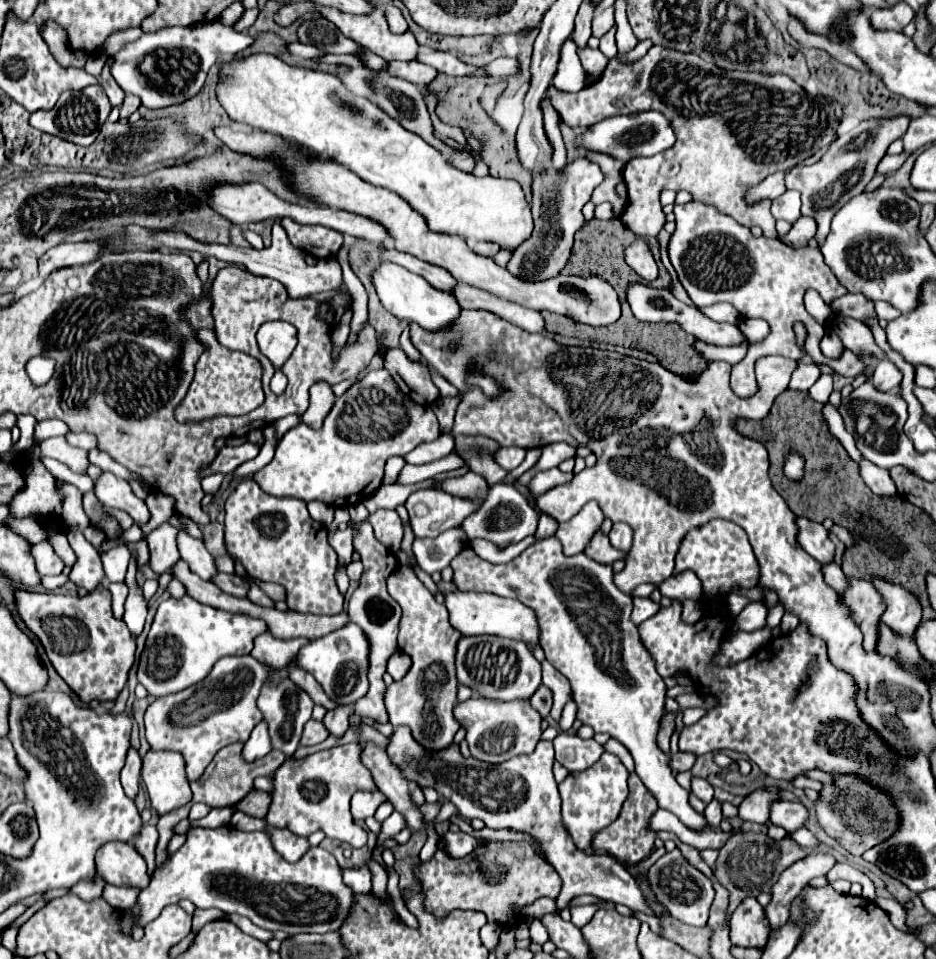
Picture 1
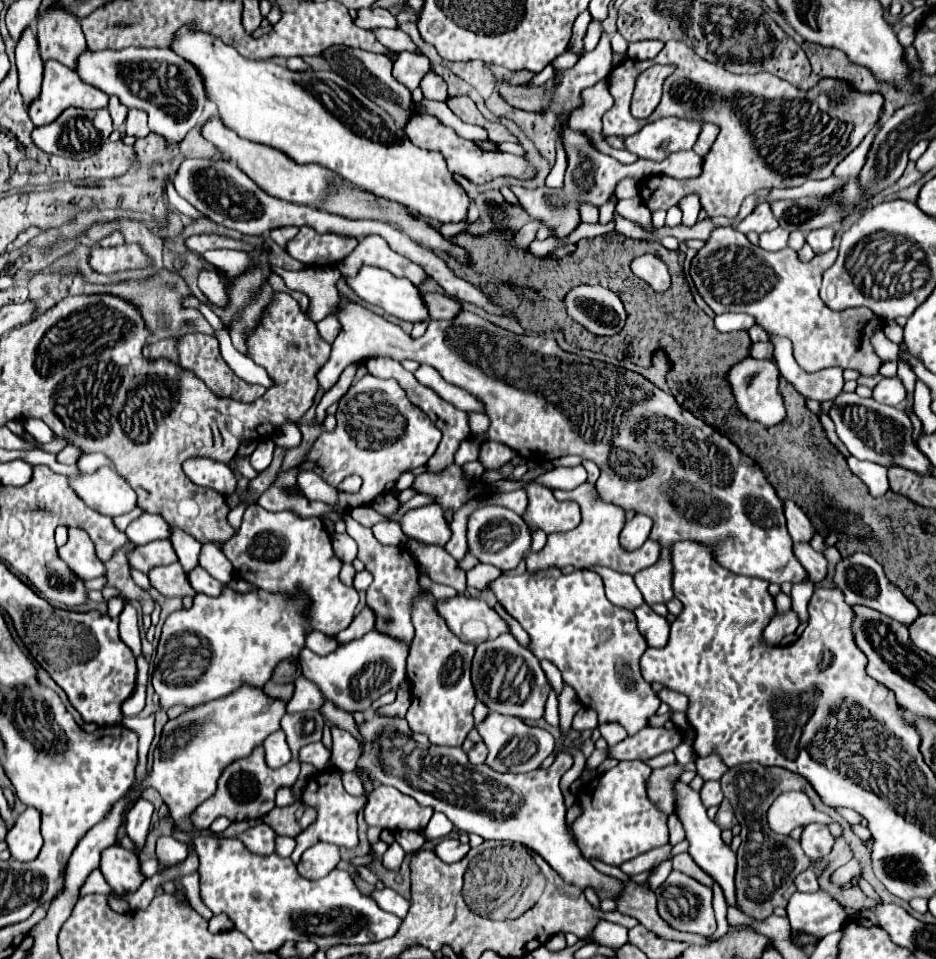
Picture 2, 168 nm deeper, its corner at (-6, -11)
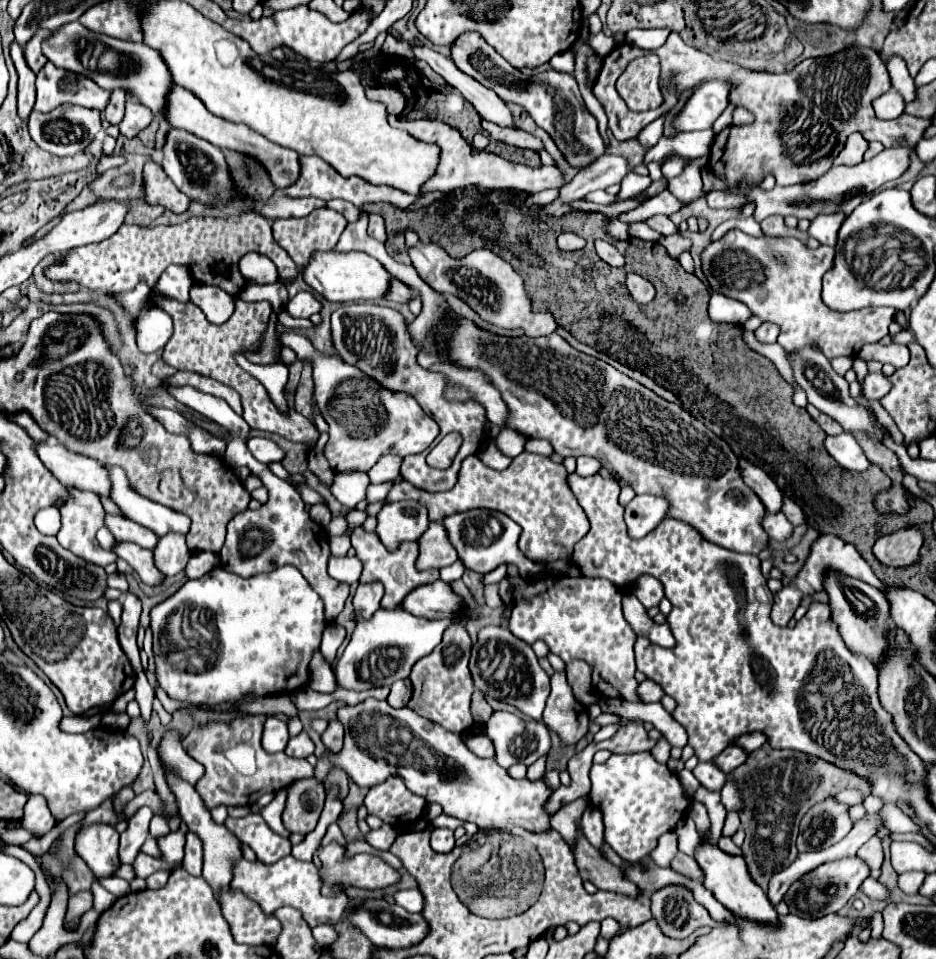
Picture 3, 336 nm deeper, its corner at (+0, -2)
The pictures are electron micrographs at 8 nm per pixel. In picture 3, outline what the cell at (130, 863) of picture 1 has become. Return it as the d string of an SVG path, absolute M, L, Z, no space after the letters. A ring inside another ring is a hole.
M92 823L76 833L76 853L86 861L96 877L110 877L120 863L116 863L118 831L106 823Z

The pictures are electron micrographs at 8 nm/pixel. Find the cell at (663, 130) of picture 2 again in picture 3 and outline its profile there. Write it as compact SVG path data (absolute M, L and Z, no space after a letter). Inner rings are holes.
M710 81L696 89L688 99L682 113L674 119L678 131L702 131L712 129L714 121L730 103L730 85L728 81Z

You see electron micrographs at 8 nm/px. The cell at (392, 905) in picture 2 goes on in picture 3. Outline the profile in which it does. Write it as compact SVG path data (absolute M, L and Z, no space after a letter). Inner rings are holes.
M408 889L408 891L398 891L394 895L396 903L404 907L408 913L420 913L424 909L424 895L418 889Z

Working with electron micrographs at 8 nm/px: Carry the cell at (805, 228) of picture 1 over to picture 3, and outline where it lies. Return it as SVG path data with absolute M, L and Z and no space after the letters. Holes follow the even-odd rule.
M842 211L832 213L832 215L818 215L818 217L812 221L808 233L810 233L814 239L818 239L822 245L834 247L834 245L836 245L838 229L840 229L840 225L842 225L844 219L846 219L846 215L844 215Z

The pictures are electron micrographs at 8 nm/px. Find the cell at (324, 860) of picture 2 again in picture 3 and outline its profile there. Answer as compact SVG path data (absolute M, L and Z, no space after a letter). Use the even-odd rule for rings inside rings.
M330 843L324 849L320 849L318 853L320 857L320 875L322 875L323 886L321 893L325 896L333 896L339 890L344 893L348 887L360 887L360 889L384 889L388 885L394 885L400 881L400 871L396 871L394 867L390 867L384 859L380 859L378 855L370 855L370 853L362 853L362 855L354 855L354 857L346 857L346 847L338 845L338 843Z

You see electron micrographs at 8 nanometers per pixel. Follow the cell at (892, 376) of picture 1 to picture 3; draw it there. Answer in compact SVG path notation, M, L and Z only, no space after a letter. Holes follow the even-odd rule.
M868 373L868 375L864 377L862 393L864 393L866 399L878 401L878 399L882 399L888 391L890 391L890 381L888 381L888 377L884 377L882 373Z

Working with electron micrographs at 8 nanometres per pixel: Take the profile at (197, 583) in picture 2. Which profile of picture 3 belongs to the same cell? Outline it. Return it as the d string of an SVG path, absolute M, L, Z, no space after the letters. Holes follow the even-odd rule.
M168 533L158 537L158 543L152 549L152 553L154 553L154 563L162 575L176 575L184 571L190 559L186 539L180 533Z

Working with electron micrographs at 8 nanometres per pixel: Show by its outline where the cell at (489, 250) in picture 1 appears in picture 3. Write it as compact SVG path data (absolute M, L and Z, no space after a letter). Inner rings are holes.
M602 155L594 163L590 163L586 169L580 169L580 173L564 187L560 189L560 199L546 205L544 213L562 215L566 213L566 207L574 199L582 199L592 191L606 189L610 185L616 185L622 181L622 177L628 173L628 159L620 155Z

